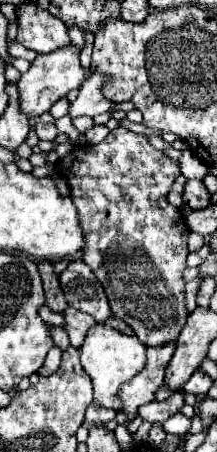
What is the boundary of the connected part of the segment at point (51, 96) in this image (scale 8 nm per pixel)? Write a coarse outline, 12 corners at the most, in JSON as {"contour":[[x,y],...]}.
{"contour":[[76,44],[38,54],[18,80],[38,116],[92,74]]}

